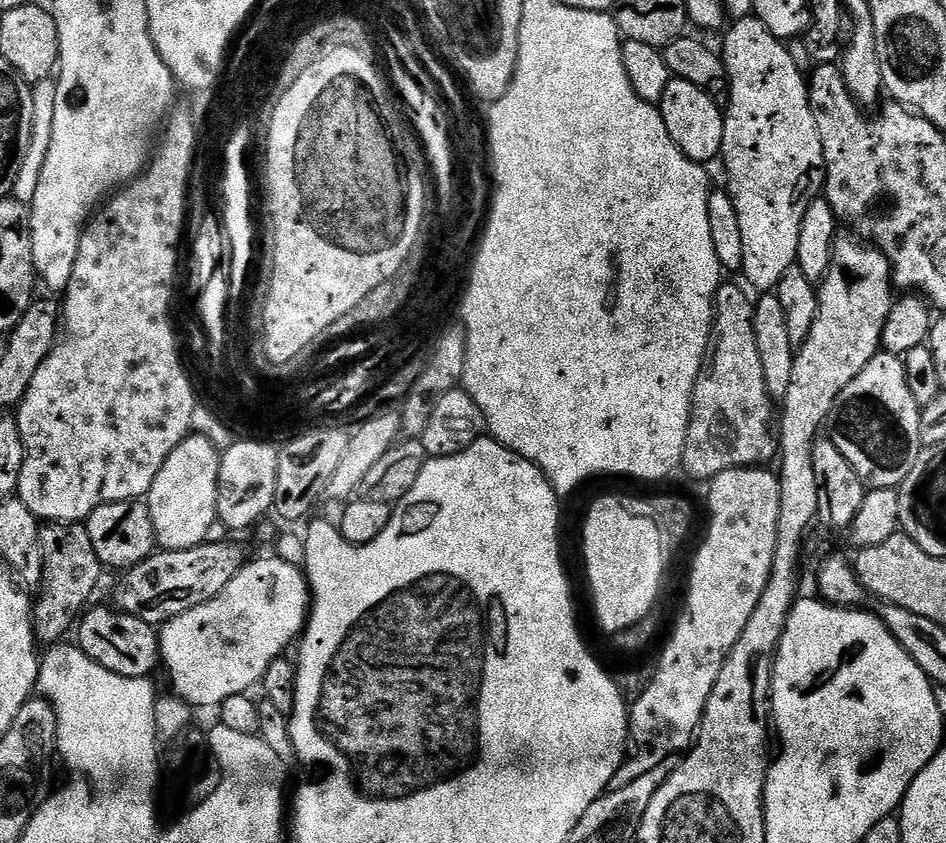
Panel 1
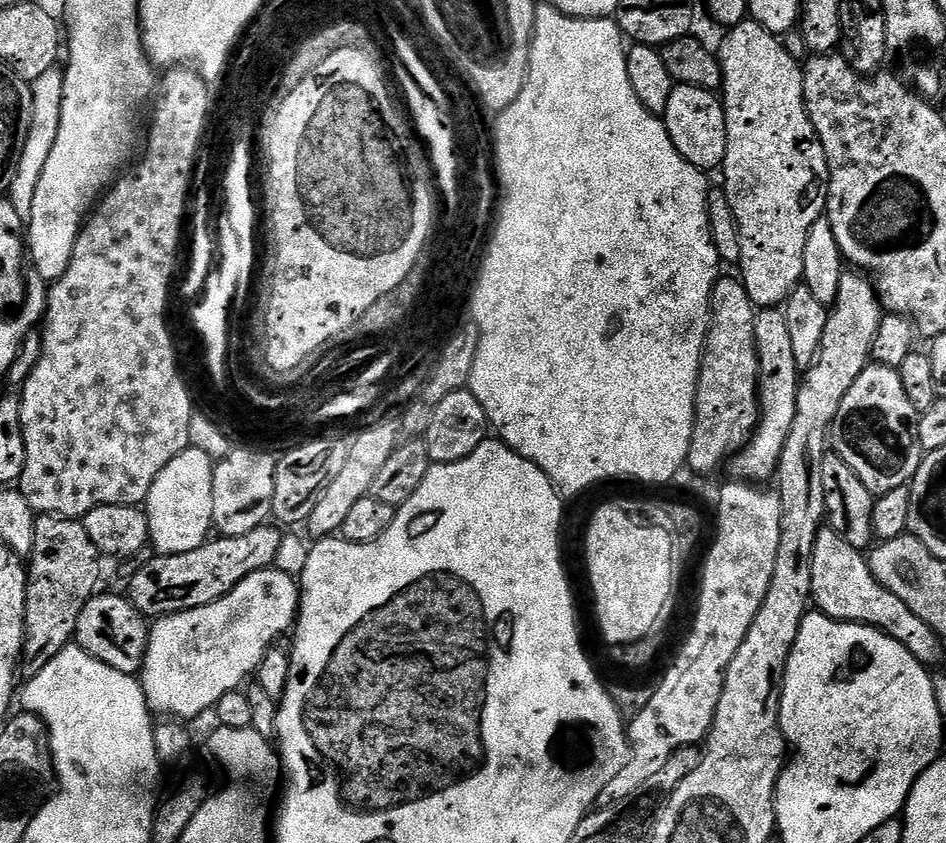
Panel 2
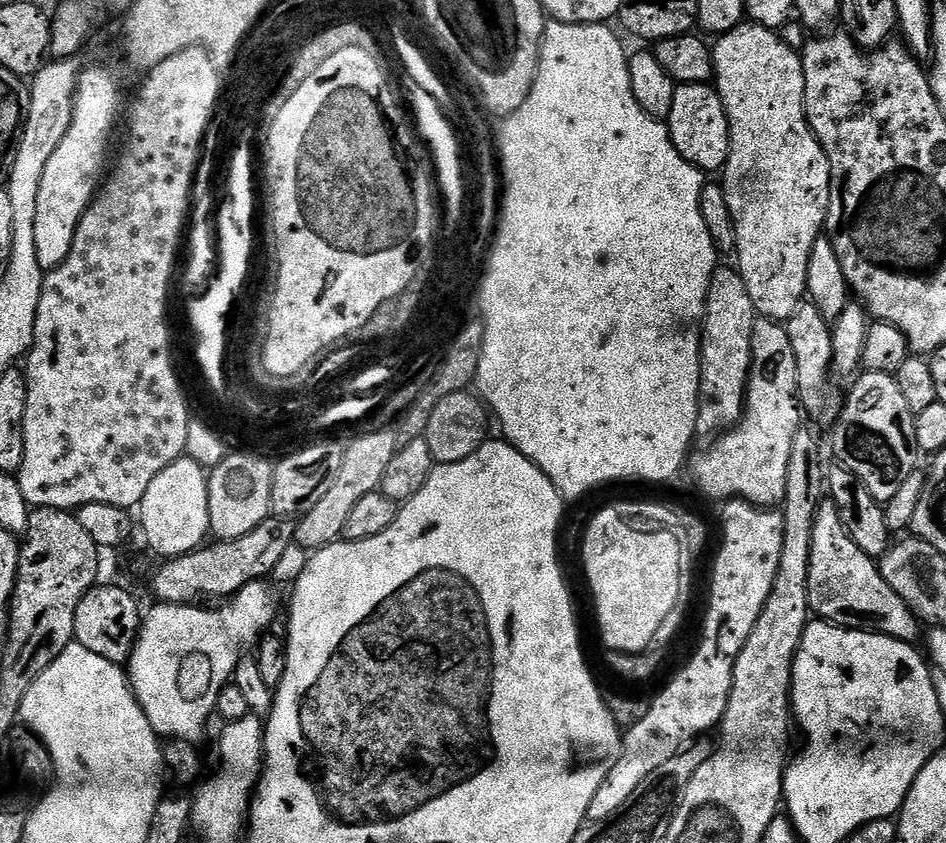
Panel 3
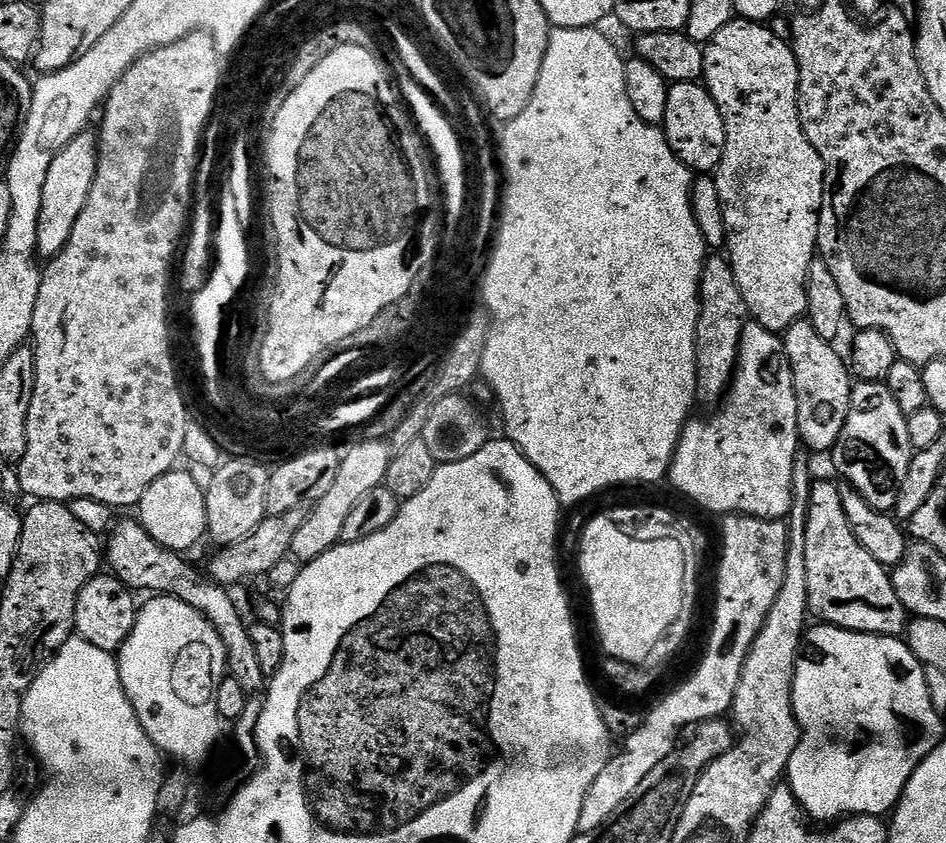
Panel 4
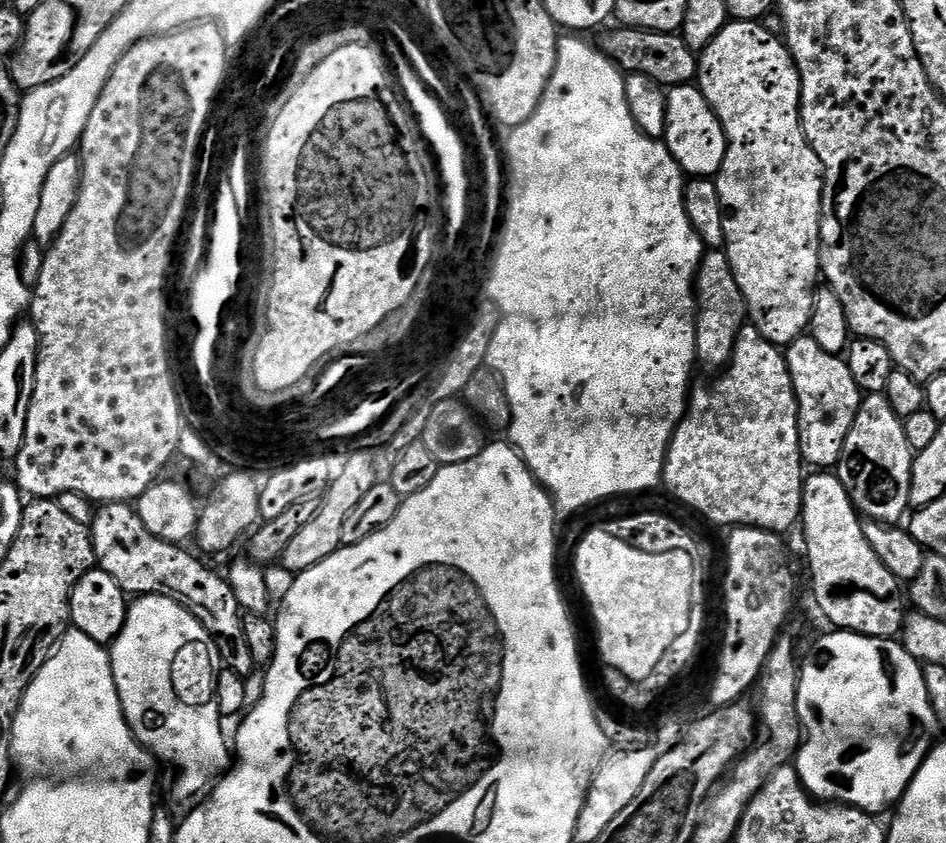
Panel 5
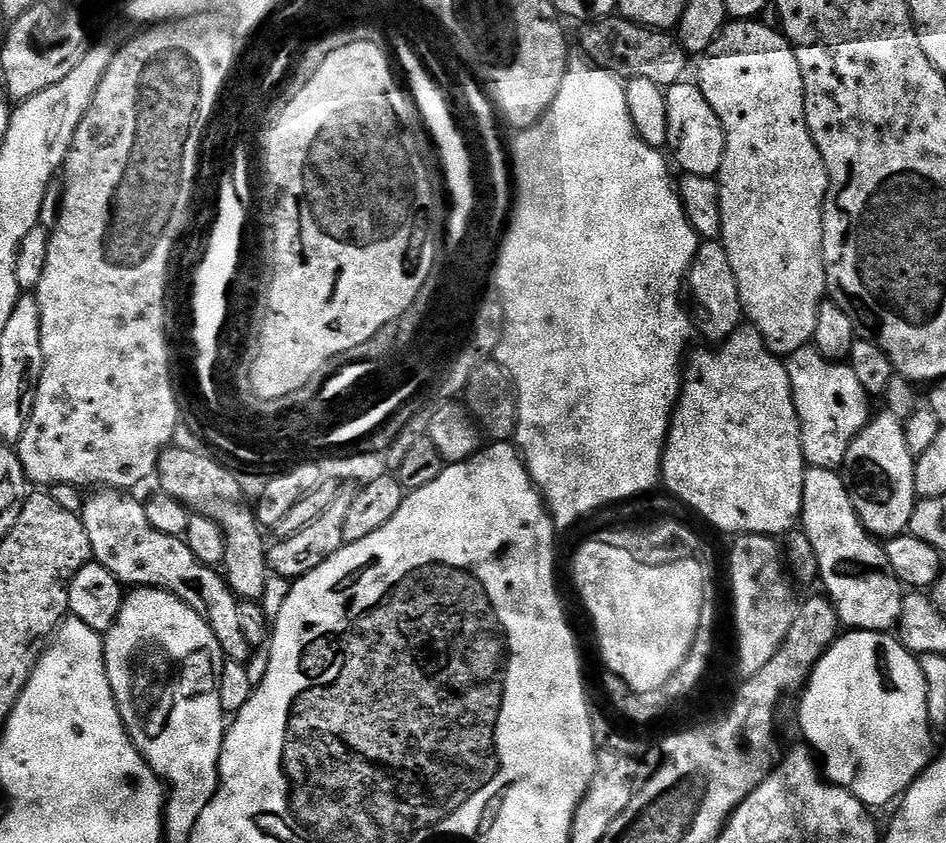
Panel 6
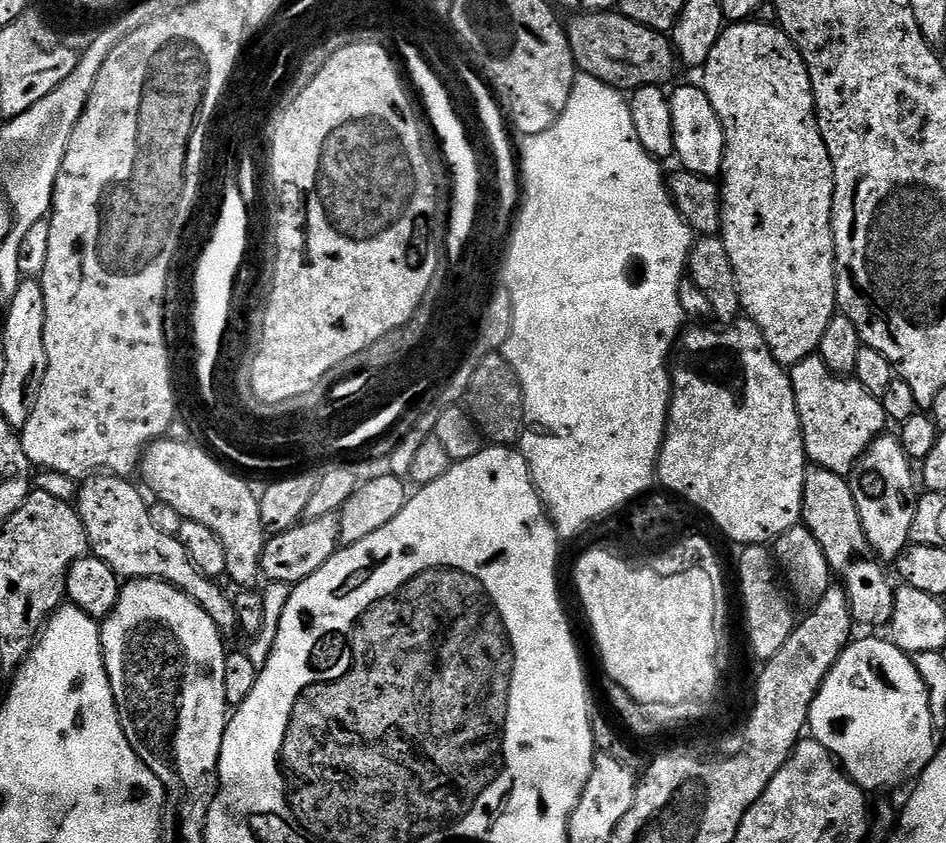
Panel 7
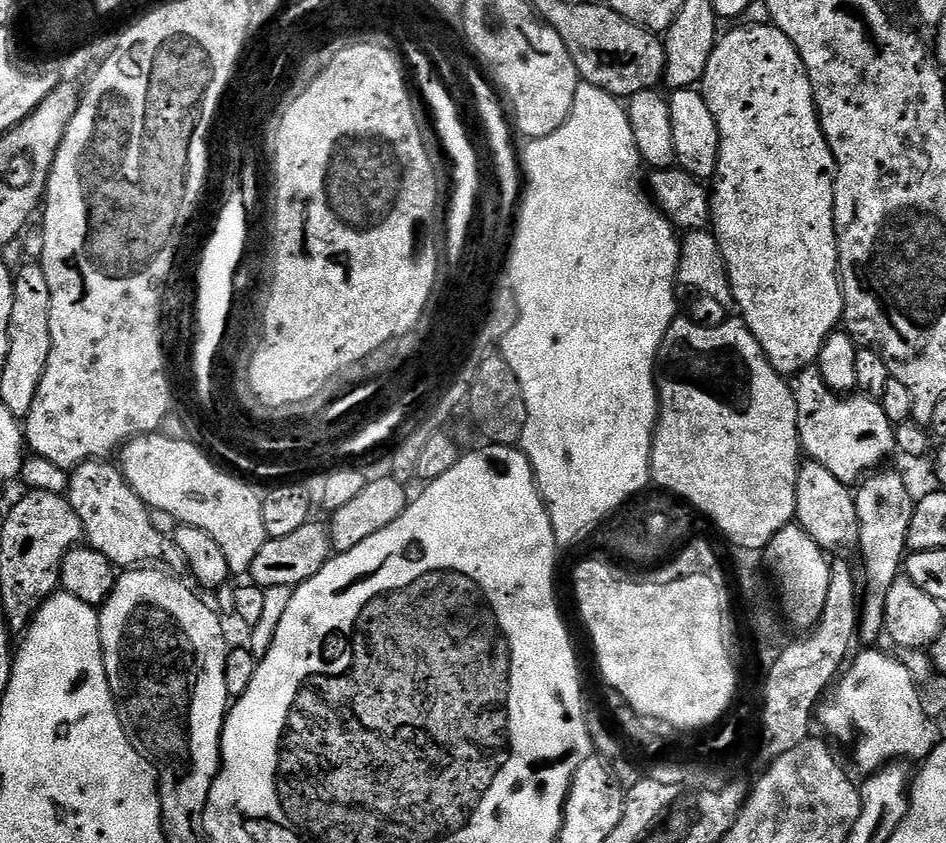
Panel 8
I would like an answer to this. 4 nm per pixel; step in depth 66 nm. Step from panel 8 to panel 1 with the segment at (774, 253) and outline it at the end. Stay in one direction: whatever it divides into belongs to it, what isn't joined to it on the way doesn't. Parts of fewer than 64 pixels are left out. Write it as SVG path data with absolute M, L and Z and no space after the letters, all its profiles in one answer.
M749 18L735 21L734 26L727 29L728 37L724 40L722 55L724 65L728 71L728 108L726 104L726 115L724 117L724 150L722 161L724 168L728 171L728 180L732 185L726 188L727 194L734 202L734 210L738 210L738 226L742 226L742 242L744 243L744 266L742 276L745 276L756 288L764 288L779 284L785 271L791 269L794 264L794 253L798 250L798 234L800 233L800 220L806 218L808 205L818 199L818 190L823 189L826 181L824 178L824 151L822 150L822 138L816 133L814 114L808 107L808 86L802 82L802 74L792 66L792 59L785 45L777 41L776 37L769 36L768 28L760 20Z

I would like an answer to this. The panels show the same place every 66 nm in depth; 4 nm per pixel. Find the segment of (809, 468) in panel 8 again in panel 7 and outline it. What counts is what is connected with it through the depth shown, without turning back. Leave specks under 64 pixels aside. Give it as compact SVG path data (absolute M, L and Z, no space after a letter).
M813 467L805 471L802 524L817 539L835 579L846 590L853 621L857 625L891 625L896 597L894 584L888 581L888 572L884 569L887 567L874 558L872 547L858 518L858 506L845 477L825 468Z

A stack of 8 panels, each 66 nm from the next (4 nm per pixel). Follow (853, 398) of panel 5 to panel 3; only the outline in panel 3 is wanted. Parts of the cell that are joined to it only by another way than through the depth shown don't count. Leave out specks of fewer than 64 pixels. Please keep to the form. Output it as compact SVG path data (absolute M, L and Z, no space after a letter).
M811 302L801 303L800 307L787 317L786 327L790 334L790 346L794 346L794 366L798 370L796 390L800 397L803 415L817 424L815 427L835 429L836 419L844 409L845 397L832 385L832 330L830 322L818 314L818 306Z

